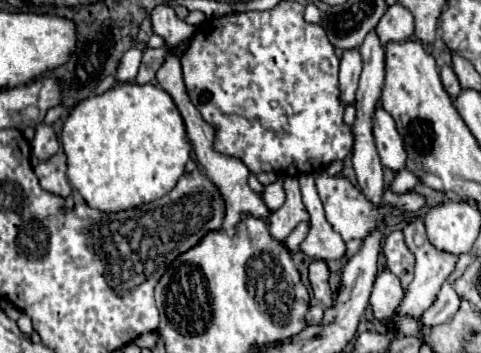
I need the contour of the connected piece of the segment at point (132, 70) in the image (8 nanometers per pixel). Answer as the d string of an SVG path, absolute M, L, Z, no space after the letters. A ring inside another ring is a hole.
M136 44L134 48L130 48L116 70L116 82L132 82L138 74L138 66L140 66L140 58L142 58L142 50L146 48L146 44Z

